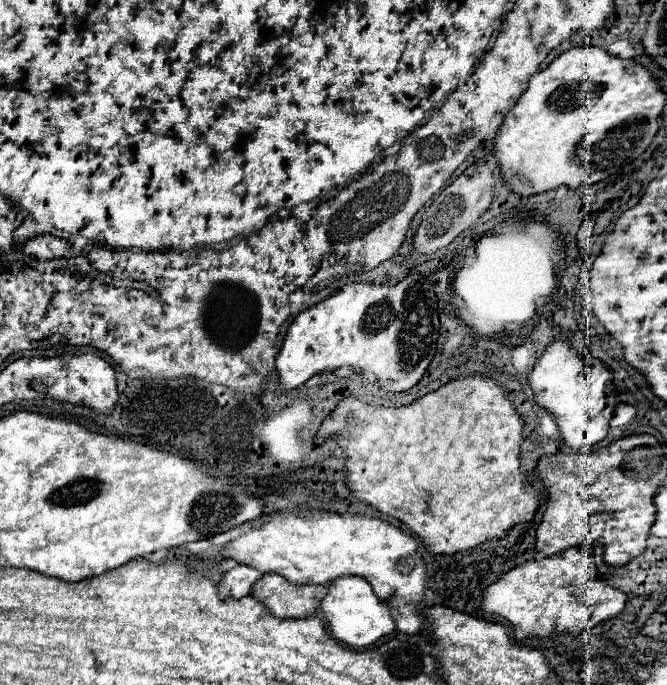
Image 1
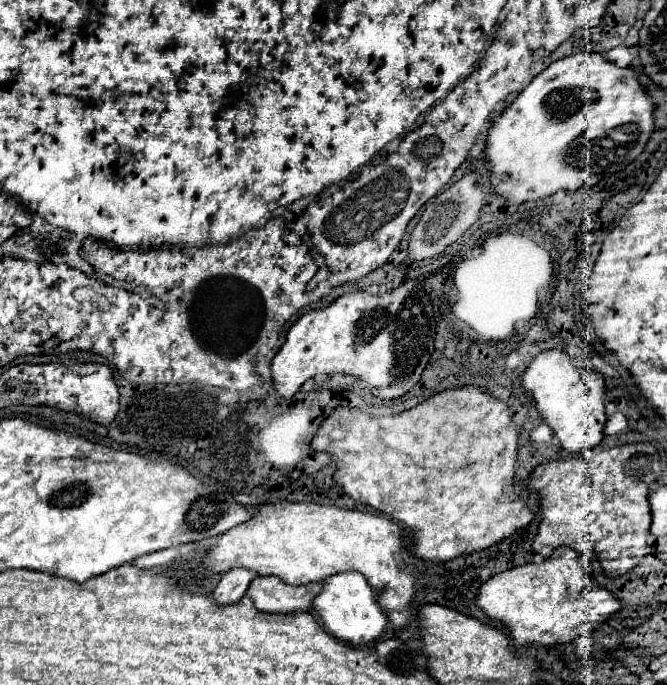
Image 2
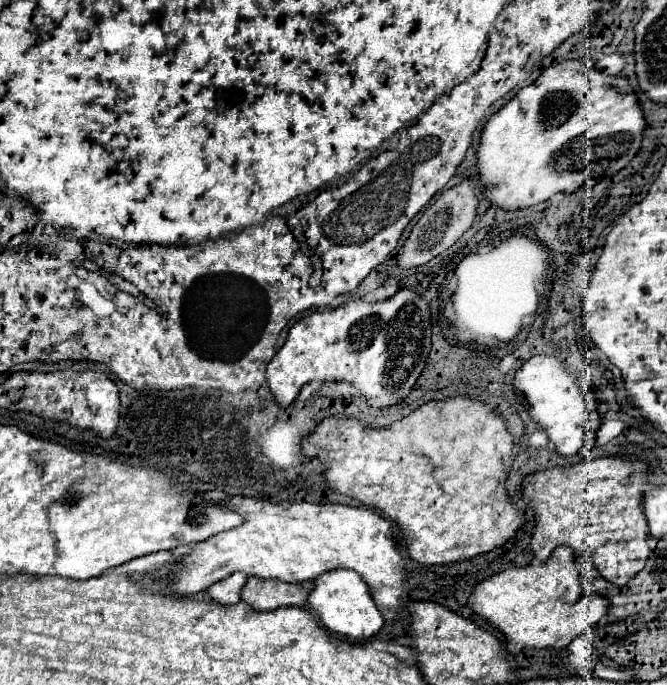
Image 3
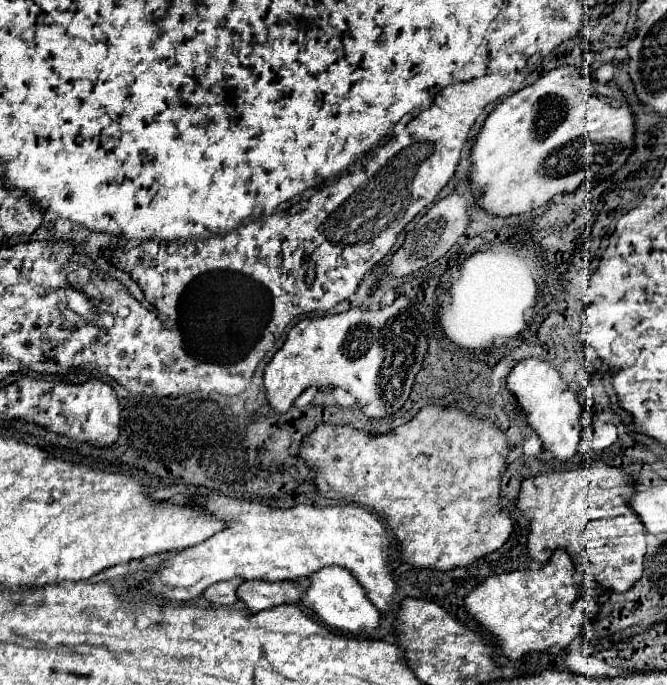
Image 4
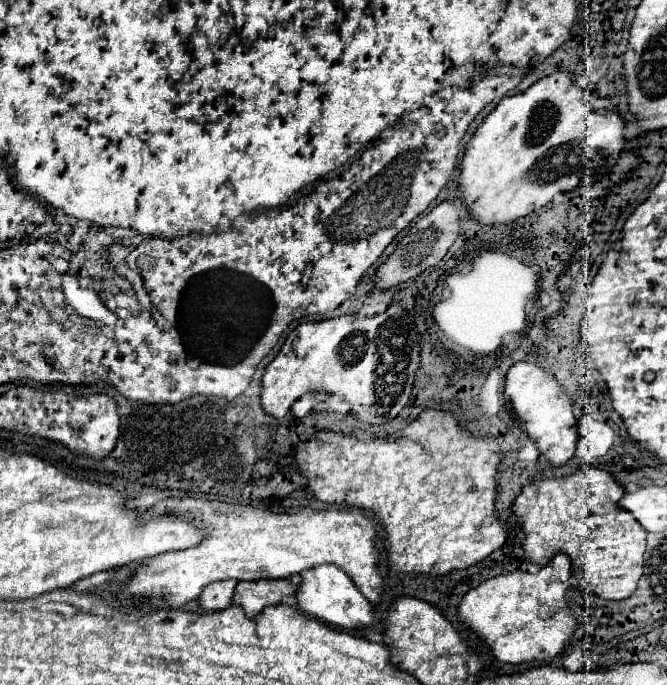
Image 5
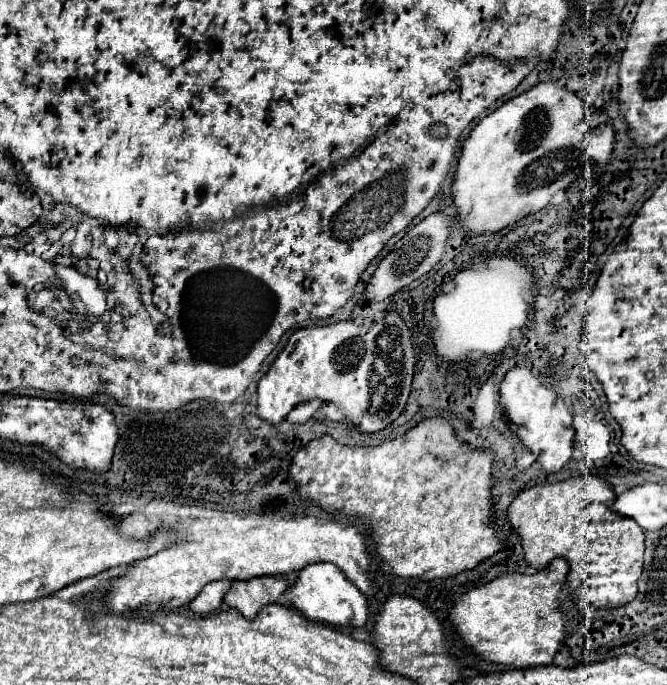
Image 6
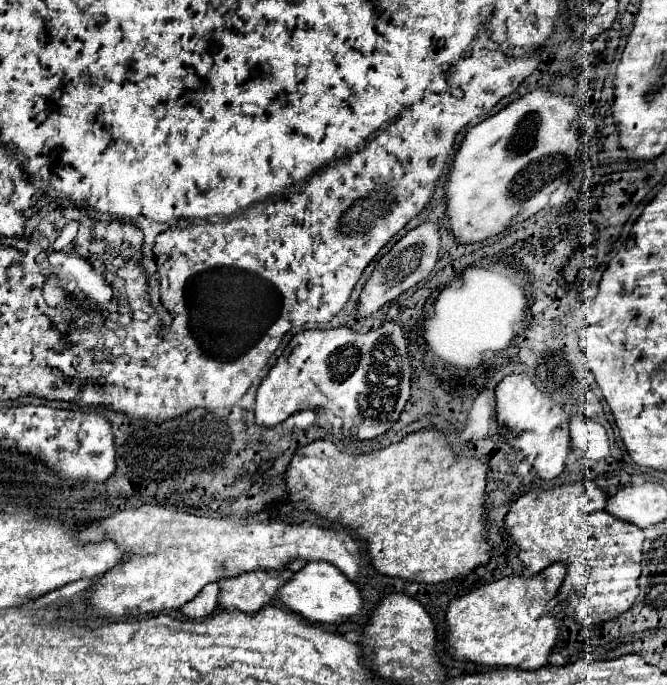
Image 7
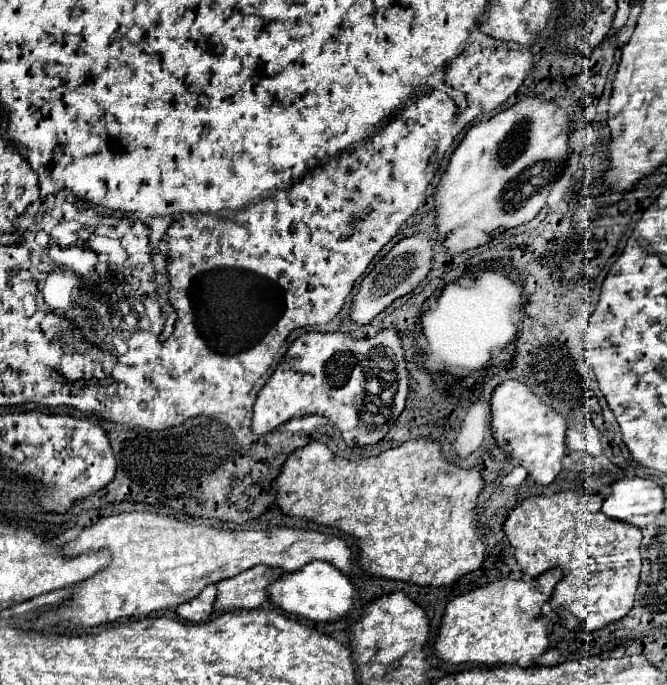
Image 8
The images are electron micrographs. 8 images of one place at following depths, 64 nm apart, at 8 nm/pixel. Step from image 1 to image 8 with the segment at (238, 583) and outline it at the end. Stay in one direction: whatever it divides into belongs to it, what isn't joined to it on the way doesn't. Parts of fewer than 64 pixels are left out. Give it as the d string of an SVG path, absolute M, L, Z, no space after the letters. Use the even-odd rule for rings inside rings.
M206 586L196 598L180 604L176 608L176 614L188 622L204 622L212 614L214 598L216 598L216 586Z

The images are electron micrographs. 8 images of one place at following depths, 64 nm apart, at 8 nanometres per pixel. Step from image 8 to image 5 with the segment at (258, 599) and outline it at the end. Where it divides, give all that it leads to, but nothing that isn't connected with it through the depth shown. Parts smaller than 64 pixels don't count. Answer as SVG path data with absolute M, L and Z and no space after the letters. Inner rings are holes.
M300 576L294 578L278 578L278 580L254 580L254 582L238 582L232 604L240 606L248 618L256 616L264 606L282 602L284 596L294 596L300 586Z

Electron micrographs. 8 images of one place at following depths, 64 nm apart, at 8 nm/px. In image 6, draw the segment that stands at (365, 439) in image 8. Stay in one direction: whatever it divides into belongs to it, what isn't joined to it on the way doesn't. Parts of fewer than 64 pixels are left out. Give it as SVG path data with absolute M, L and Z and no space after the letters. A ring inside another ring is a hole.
M388 312L370 328L356 326L354 322L300 328L290 336L288 344L278 354L272 368L258 382L258 416L270 424L278 424L294 406L318 398L322 402L336 404L344 412L346 422L358 428L360 432L380 432L386 426L390 426L406 406L414 376L414 362L416 358L410 330L396 312Z

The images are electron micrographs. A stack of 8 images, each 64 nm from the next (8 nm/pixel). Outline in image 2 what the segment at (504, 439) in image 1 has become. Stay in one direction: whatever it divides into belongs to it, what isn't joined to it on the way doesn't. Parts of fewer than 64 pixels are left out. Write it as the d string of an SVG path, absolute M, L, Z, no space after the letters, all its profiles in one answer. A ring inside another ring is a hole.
M464 386L464 388L454 388L454 390L444 390L440 394L430 396L428 400L424 400L422 404L414 406L412 410L406 410L402 414L396 416L384 416L384 418L370 418L364 412L350 408L346 404L338 406L318 428L316 436L310 442L312 450L316 452L326 452L336 460L336 472L334 472L334 482L338 482L342 486L342 490L354 498L356 502L368 504L378 512L384 512L392 518L396 518L400 524L408 526L412 536L414 536L414 554L422 560L430 560L430 562L448 562L452 558L458 558L462 554L474 554L480 552L484 548L490 548L492 544L502 542L504 538L512 536L516 530L524 528L526 524L530 524L530 520L534 518L532 510L528 508L528 504L524 500L520 500L516 488L512 486L514 480L514 470L516 470L516 450L518 450L518 428L512 422L512 416L508 412L508 406L500 400L496 400L490 394L484 394L480 388L476 386Z

